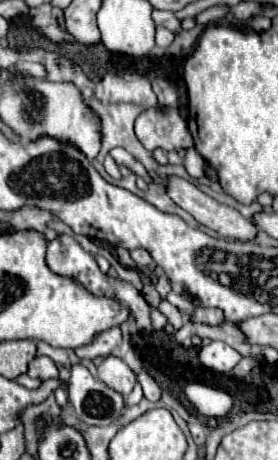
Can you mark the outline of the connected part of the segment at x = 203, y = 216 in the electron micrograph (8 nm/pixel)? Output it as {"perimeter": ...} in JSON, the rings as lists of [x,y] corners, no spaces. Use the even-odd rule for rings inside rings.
{"perimeter":[[[168,177],[164,183],[164,189],[178,207],[188,211],[198,223],[216,231],[224,239],[250,241],[258,233],[256,225],[250,219],[242,217],[236,209],[208,197],[186,179]]]}

